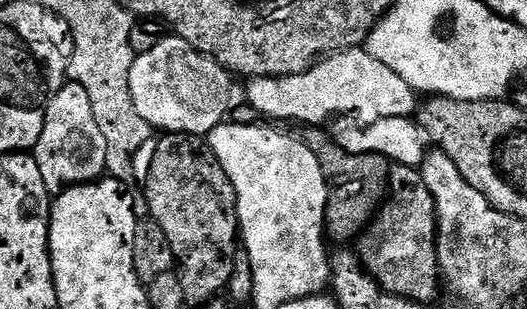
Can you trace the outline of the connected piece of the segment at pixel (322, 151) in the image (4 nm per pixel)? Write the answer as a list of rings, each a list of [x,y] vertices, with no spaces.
[[[317,124],[304,127],[303,141],[319,160],[330,185],[329,207],[325,210],[325,229],[330,239],[338,238],[341,244],[349,244],[364,231],[380,211],[387,198],[391,163],[382,154],[352,154],[344,150],[328,129]]]

